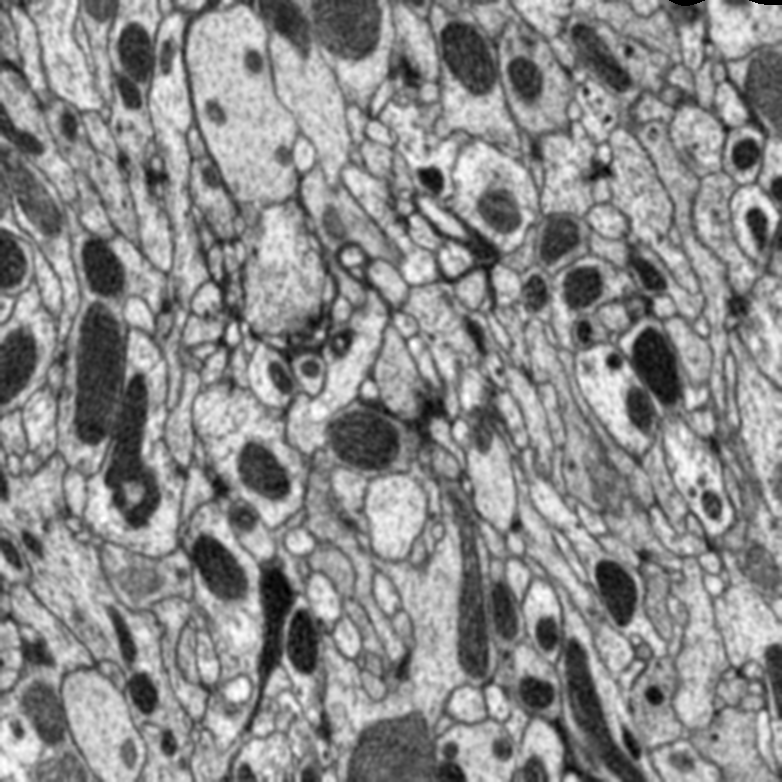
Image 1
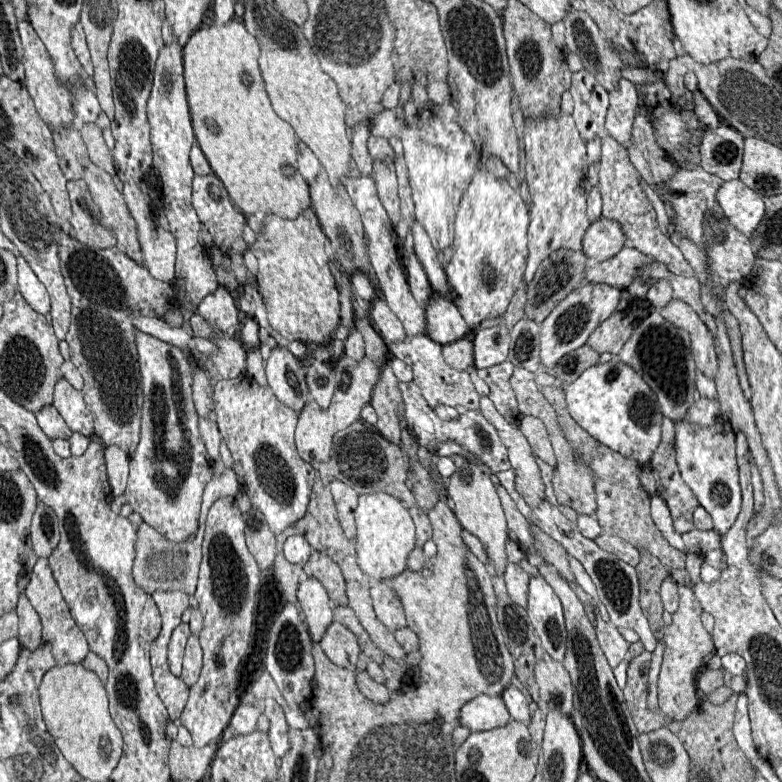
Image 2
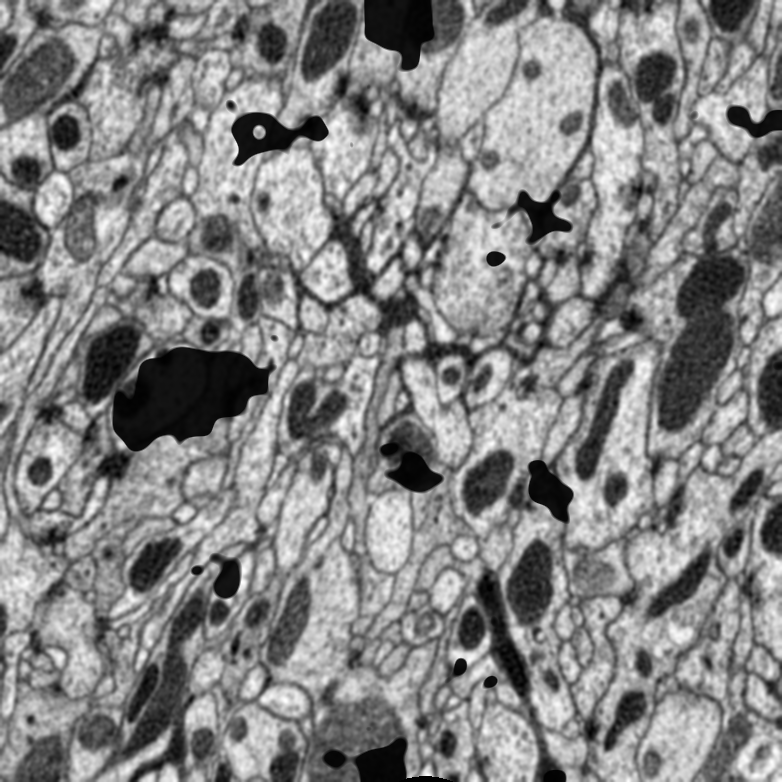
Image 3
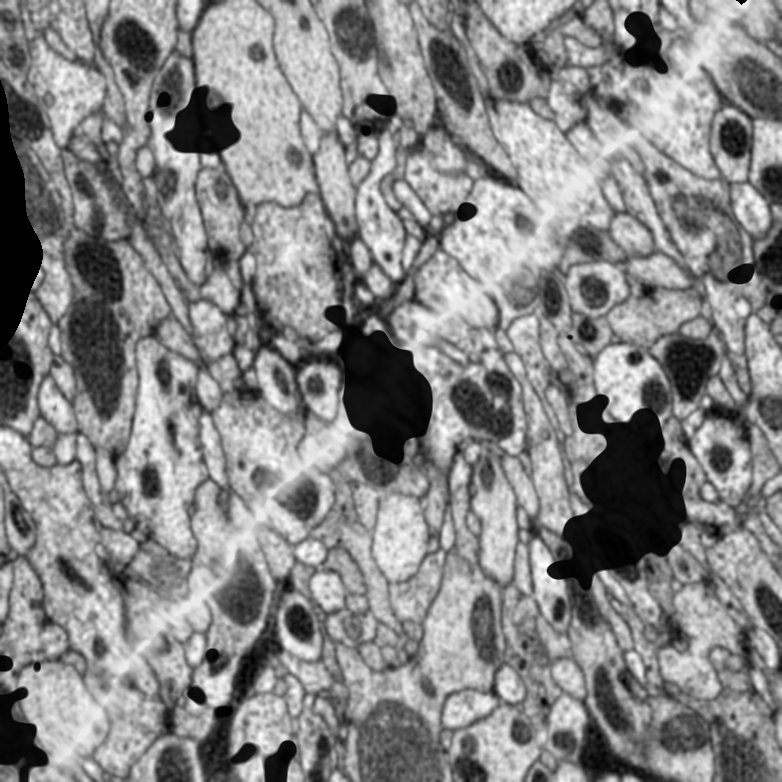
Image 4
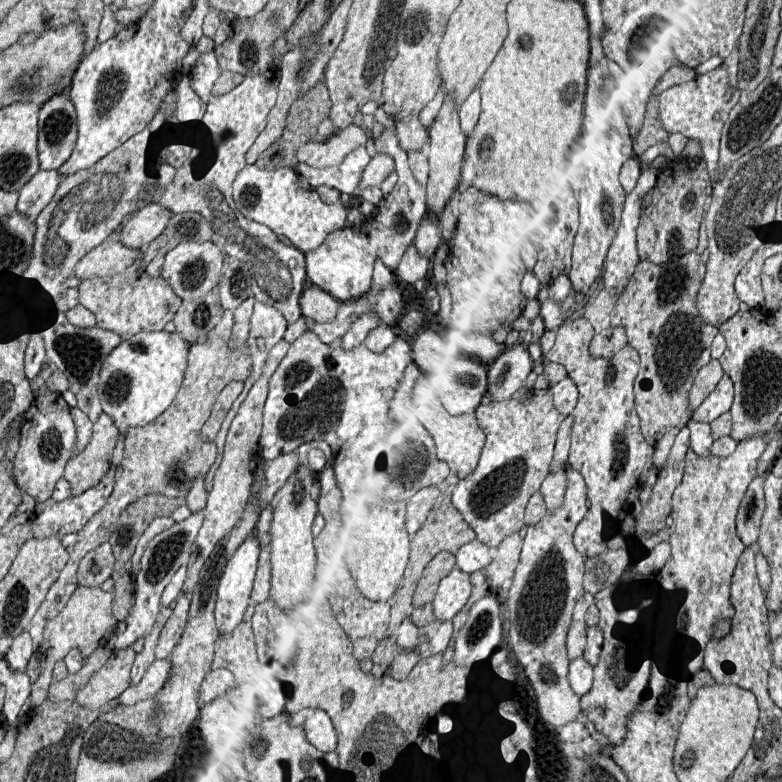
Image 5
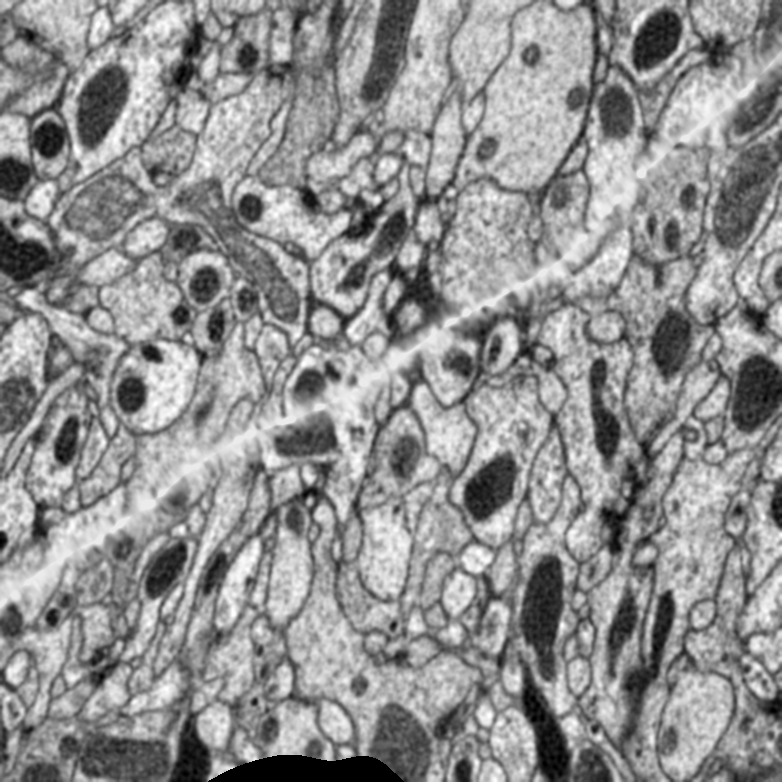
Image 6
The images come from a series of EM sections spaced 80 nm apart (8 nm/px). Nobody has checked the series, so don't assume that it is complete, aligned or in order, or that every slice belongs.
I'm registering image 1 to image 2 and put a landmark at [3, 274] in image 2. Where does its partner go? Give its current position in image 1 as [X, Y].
[23, 268]

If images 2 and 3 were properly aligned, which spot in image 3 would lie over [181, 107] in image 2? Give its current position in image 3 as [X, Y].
[603, 112]

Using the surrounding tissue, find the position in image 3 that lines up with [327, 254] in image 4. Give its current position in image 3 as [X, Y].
[445, 246]

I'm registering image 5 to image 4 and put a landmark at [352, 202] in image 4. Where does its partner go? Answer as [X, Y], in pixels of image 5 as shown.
[430, 190]

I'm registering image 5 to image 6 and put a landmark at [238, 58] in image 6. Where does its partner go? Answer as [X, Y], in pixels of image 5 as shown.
[234, 54]

